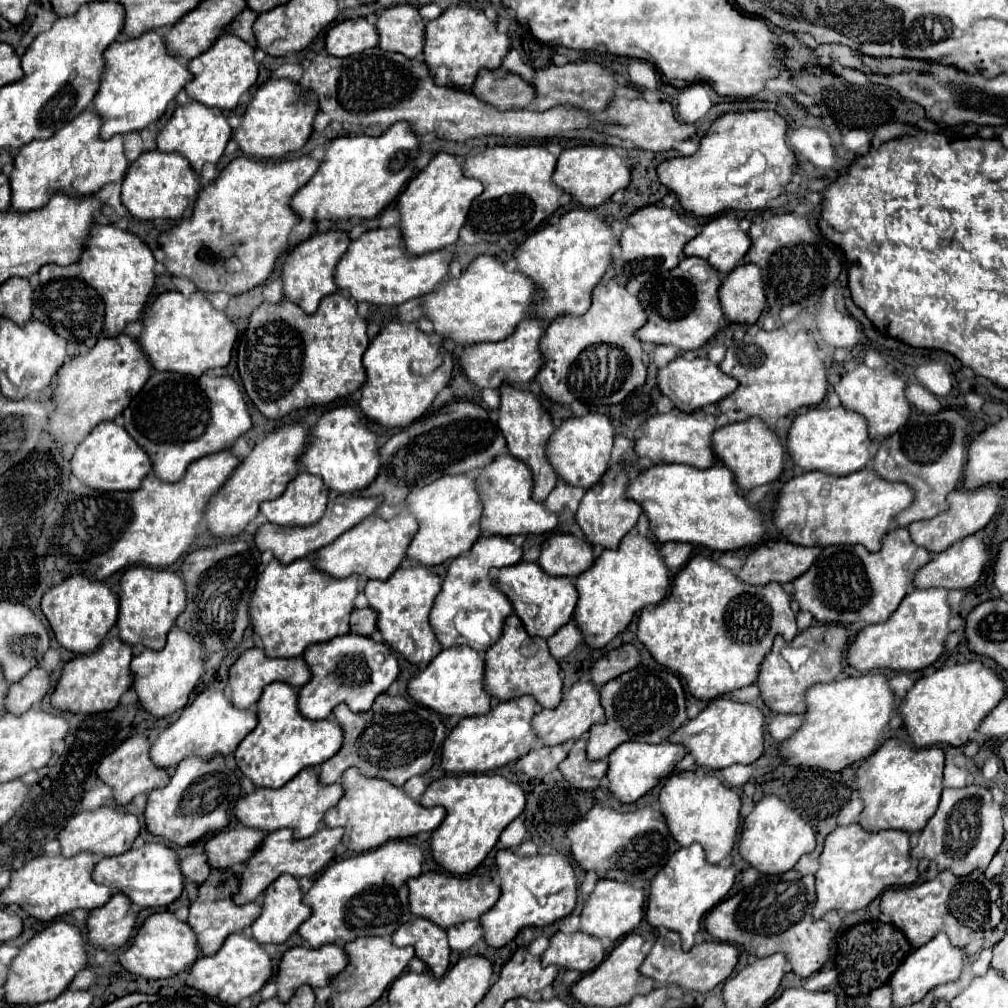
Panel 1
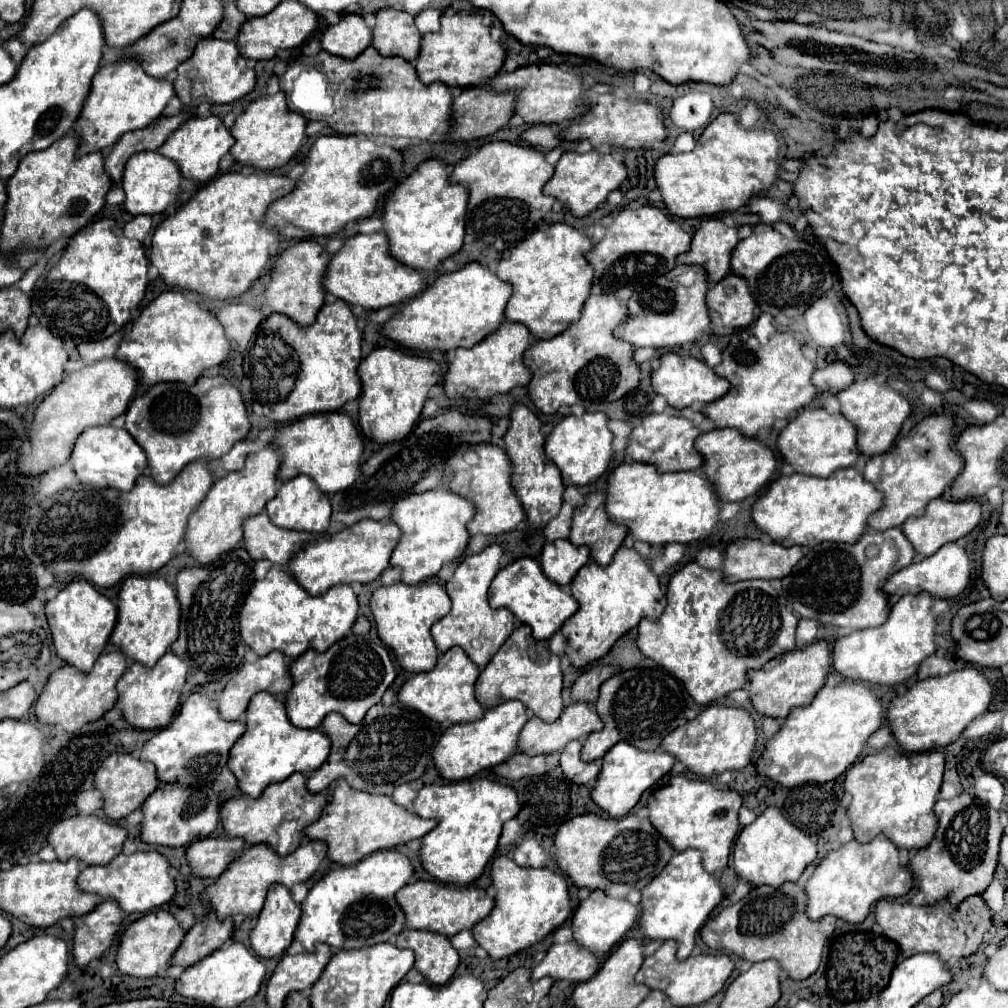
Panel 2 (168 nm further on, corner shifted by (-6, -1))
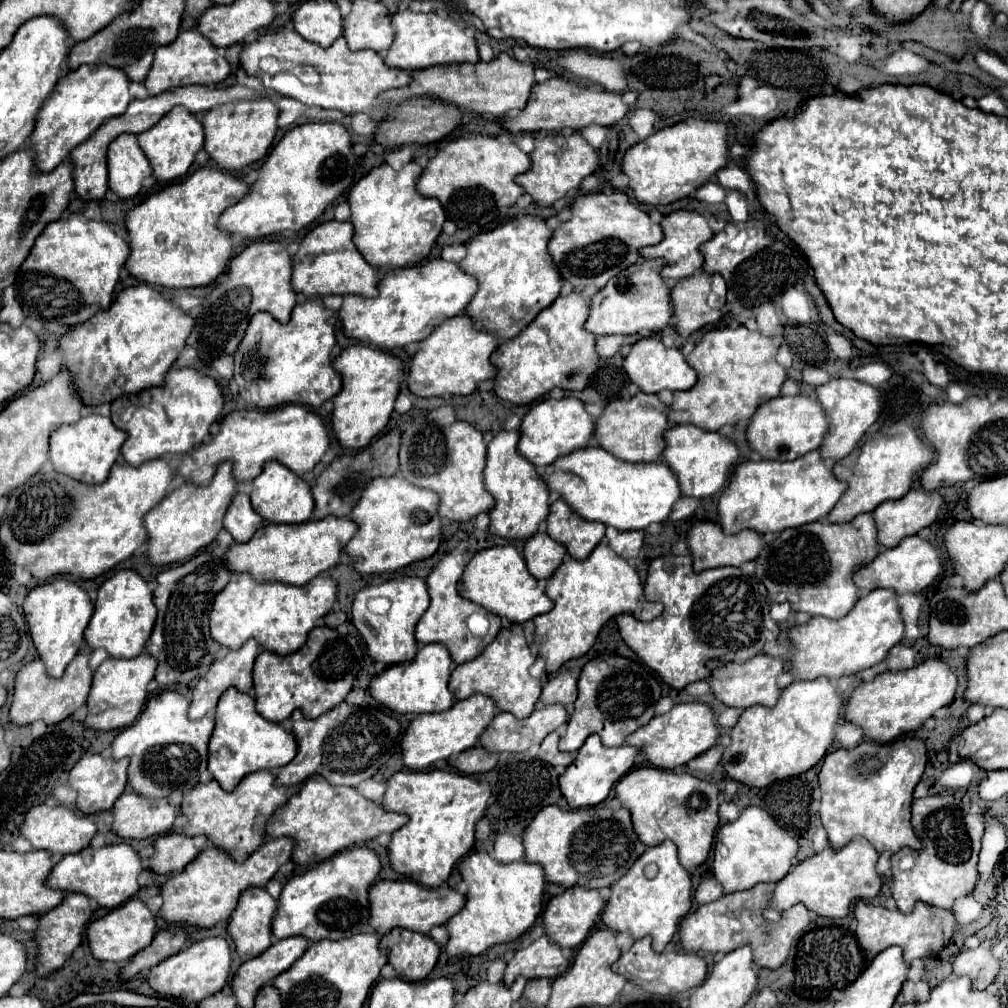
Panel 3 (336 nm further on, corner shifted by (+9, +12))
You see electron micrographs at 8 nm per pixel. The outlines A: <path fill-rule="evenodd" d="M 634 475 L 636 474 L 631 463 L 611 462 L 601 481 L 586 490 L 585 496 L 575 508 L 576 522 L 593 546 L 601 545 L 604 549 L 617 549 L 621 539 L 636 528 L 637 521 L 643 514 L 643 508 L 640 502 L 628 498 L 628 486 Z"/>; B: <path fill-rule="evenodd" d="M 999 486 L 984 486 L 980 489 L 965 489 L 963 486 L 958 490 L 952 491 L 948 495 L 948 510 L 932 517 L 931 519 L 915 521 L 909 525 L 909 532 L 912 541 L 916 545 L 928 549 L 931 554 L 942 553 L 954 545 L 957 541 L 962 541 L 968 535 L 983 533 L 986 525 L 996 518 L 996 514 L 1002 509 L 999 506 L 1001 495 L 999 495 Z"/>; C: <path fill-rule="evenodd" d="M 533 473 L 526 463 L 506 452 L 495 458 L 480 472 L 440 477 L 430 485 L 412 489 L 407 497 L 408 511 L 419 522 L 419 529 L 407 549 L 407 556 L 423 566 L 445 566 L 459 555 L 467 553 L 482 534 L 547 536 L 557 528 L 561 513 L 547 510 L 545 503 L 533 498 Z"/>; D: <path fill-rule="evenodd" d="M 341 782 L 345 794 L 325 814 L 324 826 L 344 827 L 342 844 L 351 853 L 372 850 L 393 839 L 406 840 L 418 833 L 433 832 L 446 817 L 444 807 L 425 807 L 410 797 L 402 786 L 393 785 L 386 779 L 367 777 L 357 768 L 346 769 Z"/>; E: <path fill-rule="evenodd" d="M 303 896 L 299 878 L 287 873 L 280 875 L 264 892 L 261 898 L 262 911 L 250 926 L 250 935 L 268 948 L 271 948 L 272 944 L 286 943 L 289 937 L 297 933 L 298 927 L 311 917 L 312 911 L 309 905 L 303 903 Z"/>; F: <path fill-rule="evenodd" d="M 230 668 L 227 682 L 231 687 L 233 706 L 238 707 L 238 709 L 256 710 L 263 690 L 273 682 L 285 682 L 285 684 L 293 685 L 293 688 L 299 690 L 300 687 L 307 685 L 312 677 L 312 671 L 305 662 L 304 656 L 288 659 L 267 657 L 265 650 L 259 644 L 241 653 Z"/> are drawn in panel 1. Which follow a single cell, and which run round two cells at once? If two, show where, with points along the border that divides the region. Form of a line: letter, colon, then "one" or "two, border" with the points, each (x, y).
A: one
B: one
C: two, border (476, 475), (475, 481), (481, 500), (479, 521), (482, 533)
D: one
E: one
F: one

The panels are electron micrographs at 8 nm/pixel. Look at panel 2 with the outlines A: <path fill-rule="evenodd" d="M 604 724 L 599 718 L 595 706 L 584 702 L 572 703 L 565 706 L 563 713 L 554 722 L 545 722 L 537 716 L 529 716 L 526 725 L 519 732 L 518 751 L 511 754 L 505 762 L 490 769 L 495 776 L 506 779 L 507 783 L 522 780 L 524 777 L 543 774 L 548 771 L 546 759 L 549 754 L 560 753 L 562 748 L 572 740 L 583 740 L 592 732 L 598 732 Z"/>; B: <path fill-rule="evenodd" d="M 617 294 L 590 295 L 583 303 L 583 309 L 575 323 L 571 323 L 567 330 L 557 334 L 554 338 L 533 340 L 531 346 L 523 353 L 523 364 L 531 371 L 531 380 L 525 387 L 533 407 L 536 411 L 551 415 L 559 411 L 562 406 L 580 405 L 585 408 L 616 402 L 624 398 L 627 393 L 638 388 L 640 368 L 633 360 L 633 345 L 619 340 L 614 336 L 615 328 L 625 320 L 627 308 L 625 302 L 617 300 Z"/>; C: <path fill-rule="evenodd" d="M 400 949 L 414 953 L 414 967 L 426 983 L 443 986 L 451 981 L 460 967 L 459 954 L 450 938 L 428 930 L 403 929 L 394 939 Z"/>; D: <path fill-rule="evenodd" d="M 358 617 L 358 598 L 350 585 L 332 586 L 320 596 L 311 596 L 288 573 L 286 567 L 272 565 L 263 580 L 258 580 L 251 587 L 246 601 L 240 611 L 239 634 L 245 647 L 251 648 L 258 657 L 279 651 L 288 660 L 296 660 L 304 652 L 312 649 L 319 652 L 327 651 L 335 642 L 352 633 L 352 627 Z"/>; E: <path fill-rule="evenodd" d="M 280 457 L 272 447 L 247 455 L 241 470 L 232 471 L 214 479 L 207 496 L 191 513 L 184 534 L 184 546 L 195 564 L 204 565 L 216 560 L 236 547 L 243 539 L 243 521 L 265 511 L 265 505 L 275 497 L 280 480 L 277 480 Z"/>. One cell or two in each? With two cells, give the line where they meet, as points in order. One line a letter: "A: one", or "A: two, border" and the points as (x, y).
A: two, border (518, 751), (528, 754), (543, 753), (547, 755)
B: one
C: one
D: one
E: one

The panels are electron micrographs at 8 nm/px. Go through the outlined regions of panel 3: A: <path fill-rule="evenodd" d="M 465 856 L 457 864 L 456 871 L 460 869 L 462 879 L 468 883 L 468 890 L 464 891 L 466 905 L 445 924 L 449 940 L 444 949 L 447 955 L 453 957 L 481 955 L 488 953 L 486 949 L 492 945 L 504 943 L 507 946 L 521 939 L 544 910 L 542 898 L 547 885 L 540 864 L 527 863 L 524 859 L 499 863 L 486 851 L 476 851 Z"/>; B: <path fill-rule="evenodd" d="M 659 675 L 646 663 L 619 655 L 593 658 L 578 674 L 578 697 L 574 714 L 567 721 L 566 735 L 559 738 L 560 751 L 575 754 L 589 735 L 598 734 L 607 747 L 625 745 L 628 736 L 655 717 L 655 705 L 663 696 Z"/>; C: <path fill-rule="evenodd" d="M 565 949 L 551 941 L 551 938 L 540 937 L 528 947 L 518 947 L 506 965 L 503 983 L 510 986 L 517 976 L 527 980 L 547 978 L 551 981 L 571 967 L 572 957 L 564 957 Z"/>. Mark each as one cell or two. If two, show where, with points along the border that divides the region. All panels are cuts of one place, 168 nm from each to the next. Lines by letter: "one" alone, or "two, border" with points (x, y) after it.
A: one
B: one
C: one

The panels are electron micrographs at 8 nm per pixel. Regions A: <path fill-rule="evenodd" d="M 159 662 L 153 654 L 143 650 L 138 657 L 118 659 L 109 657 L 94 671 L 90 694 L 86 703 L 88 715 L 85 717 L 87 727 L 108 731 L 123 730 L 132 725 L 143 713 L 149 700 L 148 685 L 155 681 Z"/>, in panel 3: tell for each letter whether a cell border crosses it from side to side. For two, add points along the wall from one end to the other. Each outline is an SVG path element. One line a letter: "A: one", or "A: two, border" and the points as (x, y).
A: one

